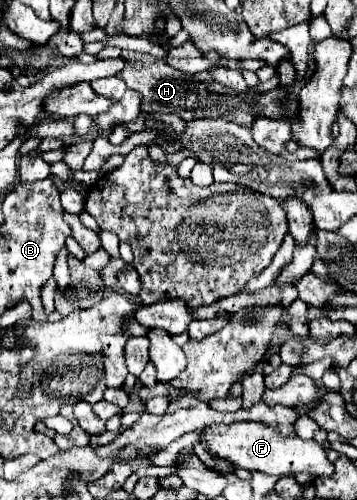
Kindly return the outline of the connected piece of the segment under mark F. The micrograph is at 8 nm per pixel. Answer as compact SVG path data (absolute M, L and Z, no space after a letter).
M234 422L230 426L214 424L200 432L200 442L206 446L206 450L230 460L232 464L238 464L246 470L260 470L264 474L284 476L284 474L298 474L308 472L314 476L334 474L334 464L328 460L326 450L316 440L304 440L296 432L290 436L282 436L282 432L262 424L262 422Z

